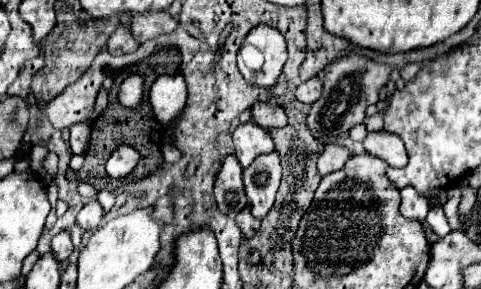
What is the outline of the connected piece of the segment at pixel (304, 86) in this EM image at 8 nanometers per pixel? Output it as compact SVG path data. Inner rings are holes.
M314 76L312 80L302 82L302 84L296 88L296 98L298 98L300 102L314 104L314 102L320 98L320 78Z

